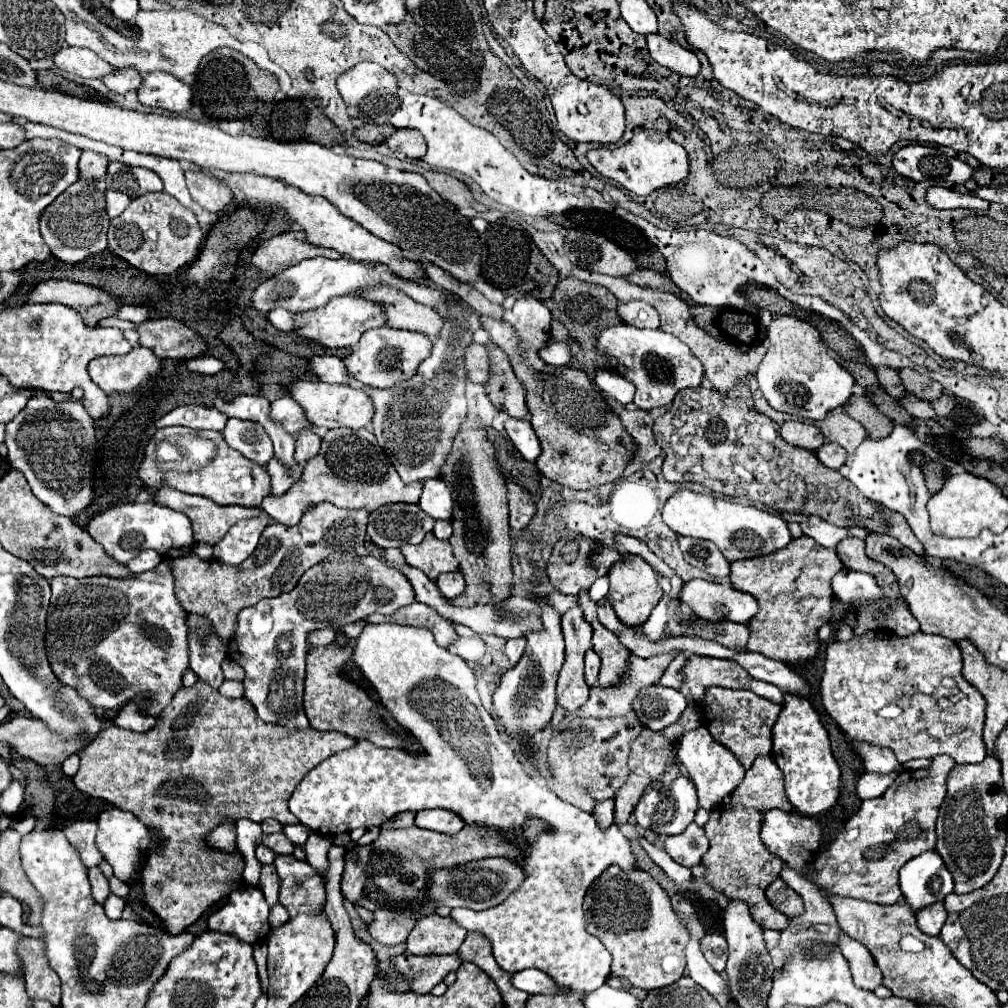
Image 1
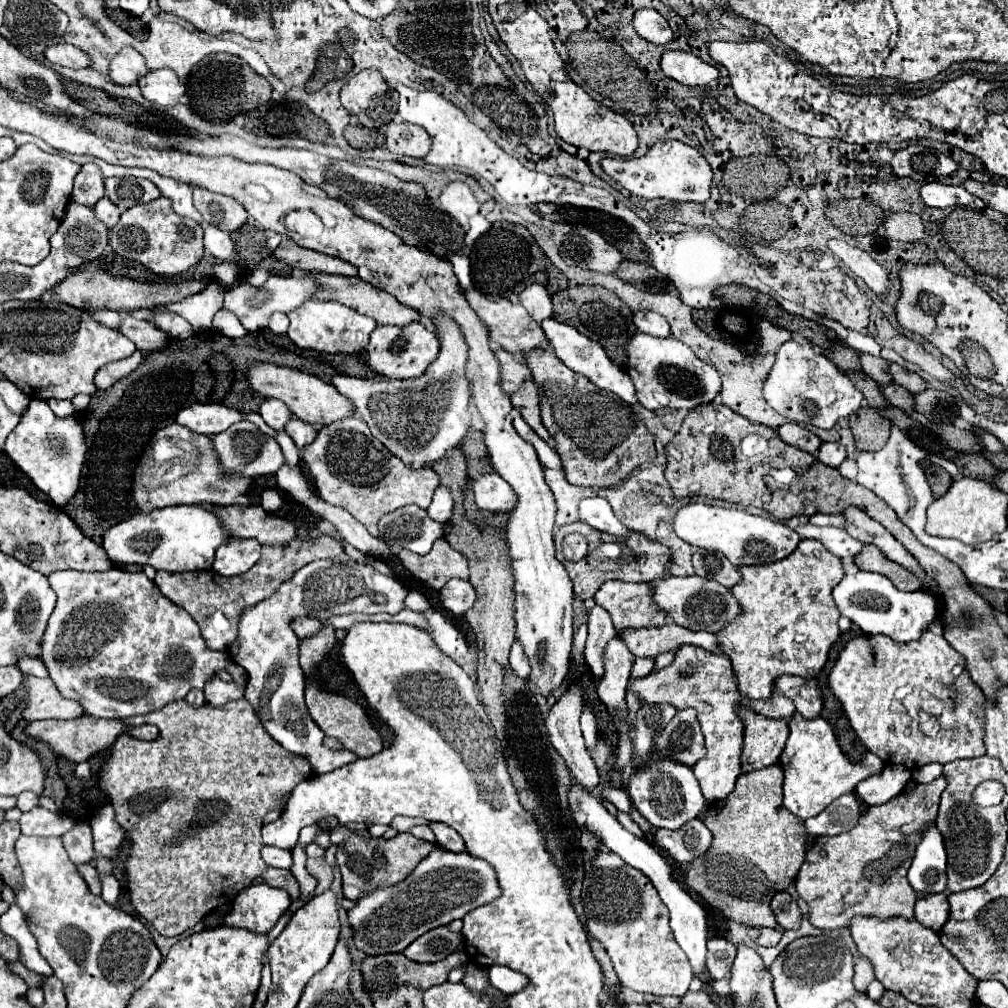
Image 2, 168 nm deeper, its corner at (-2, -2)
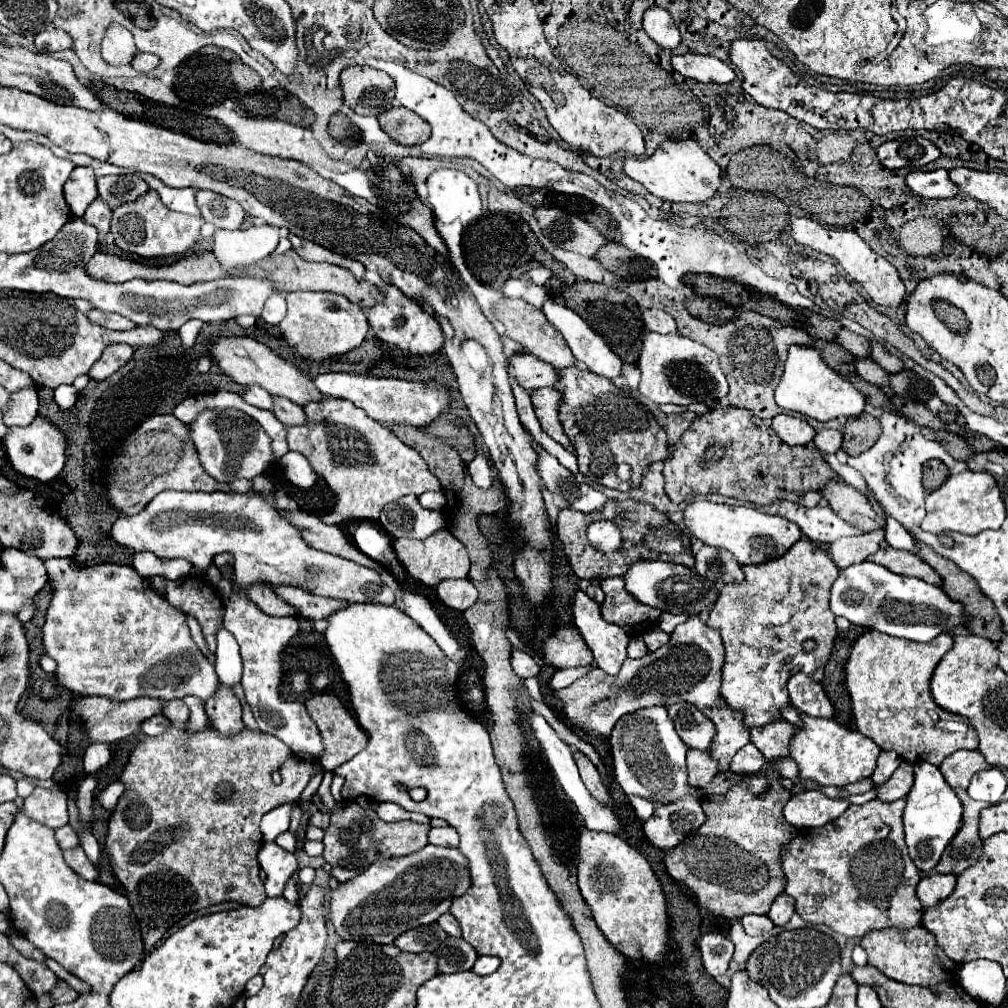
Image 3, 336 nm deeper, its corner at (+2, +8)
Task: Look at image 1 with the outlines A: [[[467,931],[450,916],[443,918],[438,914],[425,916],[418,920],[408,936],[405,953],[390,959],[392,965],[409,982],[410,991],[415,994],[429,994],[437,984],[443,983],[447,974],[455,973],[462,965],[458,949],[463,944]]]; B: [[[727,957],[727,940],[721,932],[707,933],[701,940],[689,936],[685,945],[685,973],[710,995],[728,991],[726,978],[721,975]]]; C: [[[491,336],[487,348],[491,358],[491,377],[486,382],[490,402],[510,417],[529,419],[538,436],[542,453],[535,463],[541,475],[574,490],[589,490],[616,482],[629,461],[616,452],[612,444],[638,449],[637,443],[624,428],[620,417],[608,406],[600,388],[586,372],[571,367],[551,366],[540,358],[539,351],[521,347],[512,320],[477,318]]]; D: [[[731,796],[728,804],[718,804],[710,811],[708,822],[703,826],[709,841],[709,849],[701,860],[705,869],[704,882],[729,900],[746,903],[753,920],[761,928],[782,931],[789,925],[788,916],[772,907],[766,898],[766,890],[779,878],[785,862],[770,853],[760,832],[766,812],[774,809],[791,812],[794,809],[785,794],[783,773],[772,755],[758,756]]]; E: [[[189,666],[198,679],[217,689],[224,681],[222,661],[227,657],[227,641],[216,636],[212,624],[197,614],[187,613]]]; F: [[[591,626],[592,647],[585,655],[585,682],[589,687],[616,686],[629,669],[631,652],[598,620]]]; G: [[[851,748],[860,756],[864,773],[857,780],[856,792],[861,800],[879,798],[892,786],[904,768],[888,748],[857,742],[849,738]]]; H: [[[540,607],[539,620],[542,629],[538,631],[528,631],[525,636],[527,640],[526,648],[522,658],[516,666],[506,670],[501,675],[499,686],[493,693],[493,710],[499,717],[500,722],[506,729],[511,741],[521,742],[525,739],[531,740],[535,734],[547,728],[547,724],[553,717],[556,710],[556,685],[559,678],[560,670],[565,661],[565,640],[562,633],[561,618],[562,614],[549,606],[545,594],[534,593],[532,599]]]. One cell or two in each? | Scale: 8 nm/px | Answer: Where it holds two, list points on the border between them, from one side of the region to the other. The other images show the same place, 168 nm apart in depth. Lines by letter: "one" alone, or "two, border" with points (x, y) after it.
A: two, border (405, 953), (431, 954), (457, 953)
B: two, border (701, 940), (700, 949), (705, 959), (713, 969), (720, 973)
C: two, border (491, 343), (494, 343), (507, 356), (517, 379), (526, 391), (525, 402), (529, 418)
D: one
E: one
F: two, border (593, 646), (593, 650), (600, 659), (597, 684)
G: two, border (900, 767), (896, 767), (887, 773), (878, 771), (864, 772)
H: one

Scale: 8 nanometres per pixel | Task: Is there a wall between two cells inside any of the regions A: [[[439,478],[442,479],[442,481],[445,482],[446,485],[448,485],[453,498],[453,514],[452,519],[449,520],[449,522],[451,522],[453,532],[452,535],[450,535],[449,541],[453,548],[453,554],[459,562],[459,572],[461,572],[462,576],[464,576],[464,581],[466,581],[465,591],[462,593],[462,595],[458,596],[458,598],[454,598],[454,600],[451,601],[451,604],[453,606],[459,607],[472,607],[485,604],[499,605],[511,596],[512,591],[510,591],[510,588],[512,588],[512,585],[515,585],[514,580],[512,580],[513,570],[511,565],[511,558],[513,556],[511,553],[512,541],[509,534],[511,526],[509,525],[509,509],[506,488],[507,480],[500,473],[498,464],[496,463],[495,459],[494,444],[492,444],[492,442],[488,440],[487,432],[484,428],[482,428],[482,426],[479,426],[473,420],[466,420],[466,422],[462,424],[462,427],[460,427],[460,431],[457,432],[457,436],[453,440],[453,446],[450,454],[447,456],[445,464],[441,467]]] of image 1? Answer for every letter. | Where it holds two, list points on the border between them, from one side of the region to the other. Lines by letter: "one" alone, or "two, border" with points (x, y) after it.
A: one

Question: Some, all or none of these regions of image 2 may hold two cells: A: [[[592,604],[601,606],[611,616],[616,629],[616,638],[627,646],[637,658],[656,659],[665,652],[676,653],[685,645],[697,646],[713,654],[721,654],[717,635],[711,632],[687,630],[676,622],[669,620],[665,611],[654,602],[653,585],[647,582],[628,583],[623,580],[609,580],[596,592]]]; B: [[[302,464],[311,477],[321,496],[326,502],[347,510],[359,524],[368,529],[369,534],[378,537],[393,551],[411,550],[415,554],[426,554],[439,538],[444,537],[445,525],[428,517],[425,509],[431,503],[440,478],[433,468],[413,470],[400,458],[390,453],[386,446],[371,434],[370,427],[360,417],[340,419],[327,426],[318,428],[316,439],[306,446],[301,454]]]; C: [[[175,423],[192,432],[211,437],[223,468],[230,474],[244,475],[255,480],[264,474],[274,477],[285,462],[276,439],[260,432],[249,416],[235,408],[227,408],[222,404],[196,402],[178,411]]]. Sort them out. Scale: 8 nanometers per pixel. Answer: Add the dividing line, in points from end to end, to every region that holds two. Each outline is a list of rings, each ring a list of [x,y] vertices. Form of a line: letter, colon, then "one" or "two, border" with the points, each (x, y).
A: two, border (668, 619), (664, 624), (658, 626), (626, 627), (617, 631)
B: two, border (424, 509), (418, 505), (407, 504), (386, 513), (376, 524), (378, 536)
C: two, border (248, 418), (235, 421), (211, 437)

